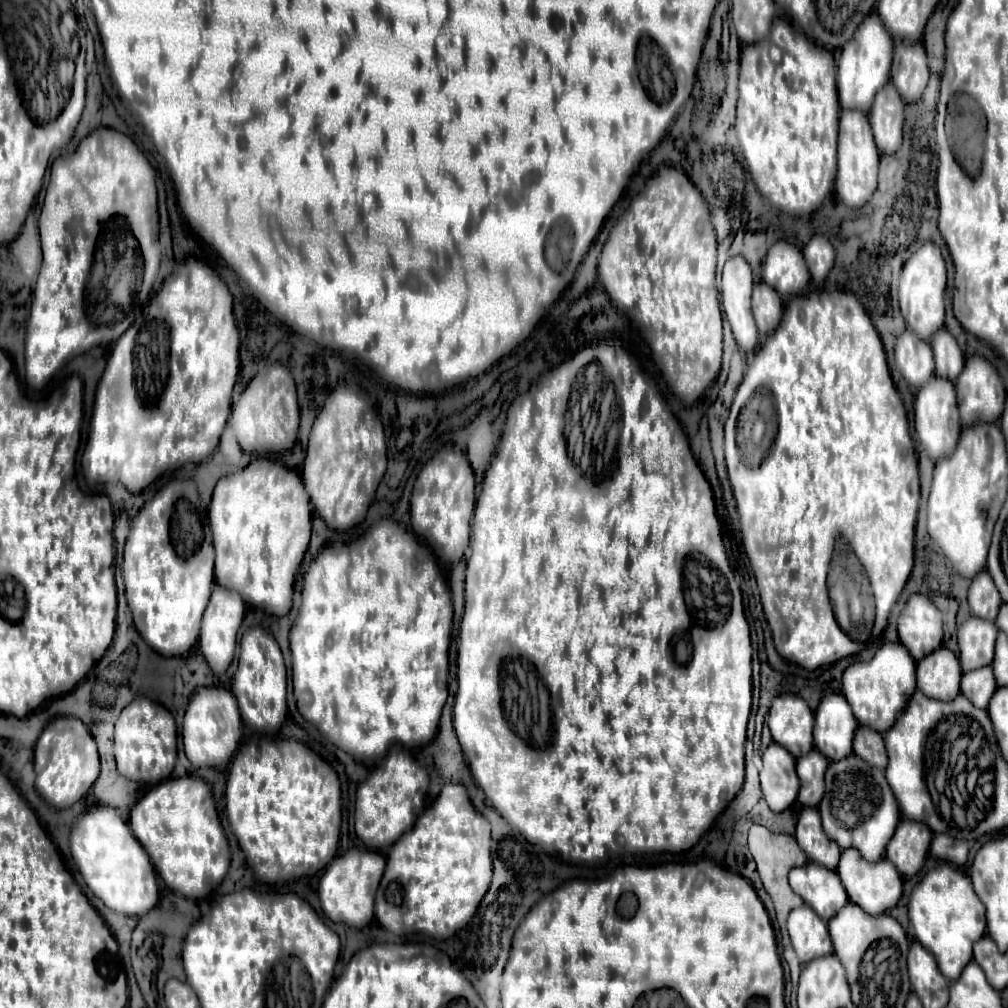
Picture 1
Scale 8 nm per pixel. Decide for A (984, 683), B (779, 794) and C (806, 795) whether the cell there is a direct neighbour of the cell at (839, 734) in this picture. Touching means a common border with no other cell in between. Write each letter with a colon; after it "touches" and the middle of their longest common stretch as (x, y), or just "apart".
A: apart
B: apart
C: touches (822, 753)

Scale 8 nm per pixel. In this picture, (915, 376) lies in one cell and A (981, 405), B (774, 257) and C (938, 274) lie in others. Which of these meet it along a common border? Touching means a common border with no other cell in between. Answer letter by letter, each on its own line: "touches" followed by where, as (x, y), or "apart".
A: apart
B: apart
C: touches (917, 335)

